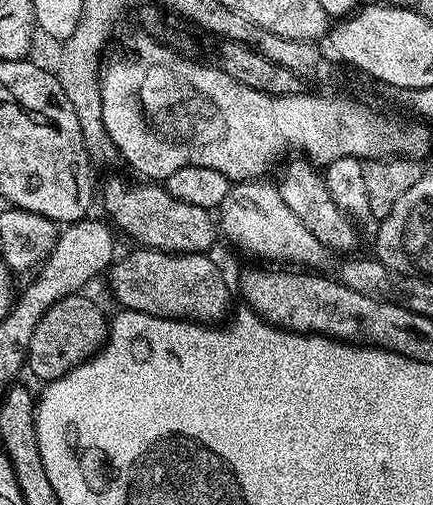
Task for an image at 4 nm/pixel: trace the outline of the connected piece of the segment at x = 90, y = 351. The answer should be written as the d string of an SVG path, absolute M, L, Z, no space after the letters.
M88 293L69 294L59 300L35 324L35 332L31 336L31 344L27 348L27 370L41 381L48 384L67 372L74 370L79 364L93 357L104 346L109 337L110 319L88 298Z

